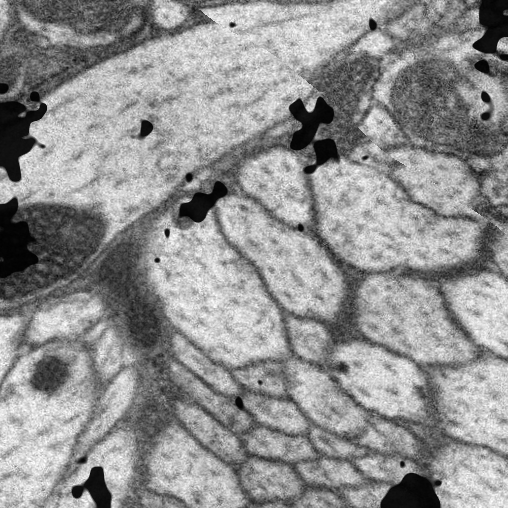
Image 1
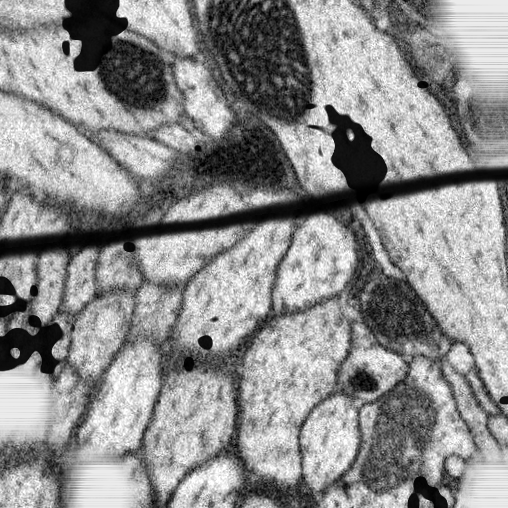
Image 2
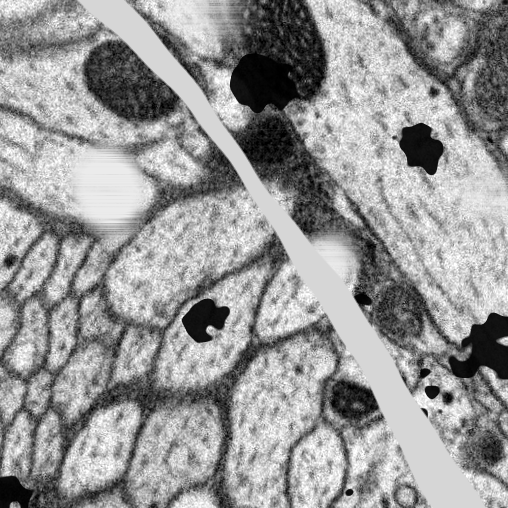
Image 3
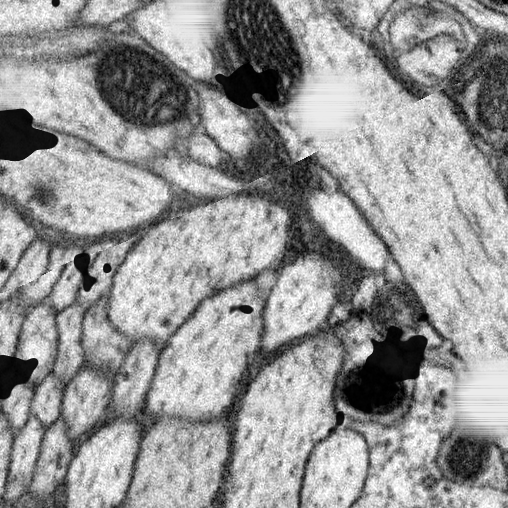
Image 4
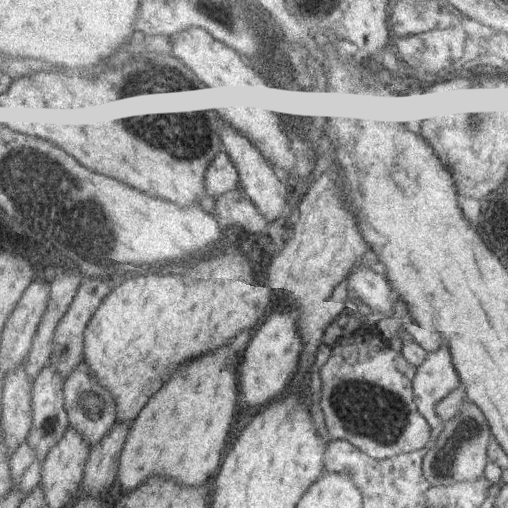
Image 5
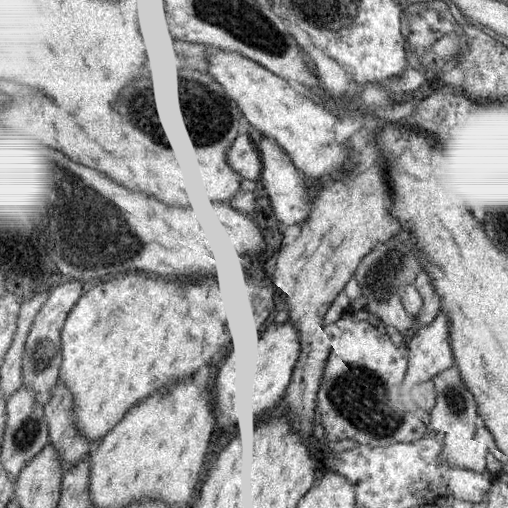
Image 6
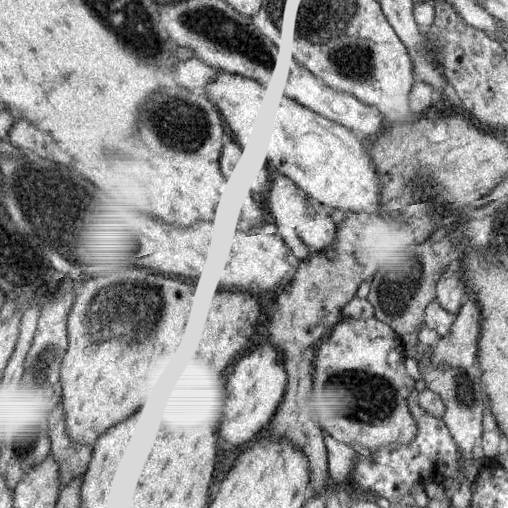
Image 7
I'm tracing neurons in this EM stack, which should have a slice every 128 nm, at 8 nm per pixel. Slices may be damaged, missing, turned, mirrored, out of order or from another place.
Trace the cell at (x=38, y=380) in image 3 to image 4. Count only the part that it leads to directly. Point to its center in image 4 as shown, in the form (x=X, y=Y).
(x=49, y=398)

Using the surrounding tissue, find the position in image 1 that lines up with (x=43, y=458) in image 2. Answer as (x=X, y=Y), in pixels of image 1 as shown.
(x=457, y=486)

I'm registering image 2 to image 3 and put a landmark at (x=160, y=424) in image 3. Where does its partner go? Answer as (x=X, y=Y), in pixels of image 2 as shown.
(x=165, y=414)

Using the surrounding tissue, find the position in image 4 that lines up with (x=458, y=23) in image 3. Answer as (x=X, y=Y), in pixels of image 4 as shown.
(x=443, y=31)

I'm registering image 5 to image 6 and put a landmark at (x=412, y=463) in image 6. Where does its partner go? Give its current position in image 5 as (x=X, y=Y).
(x=409, y=467)

